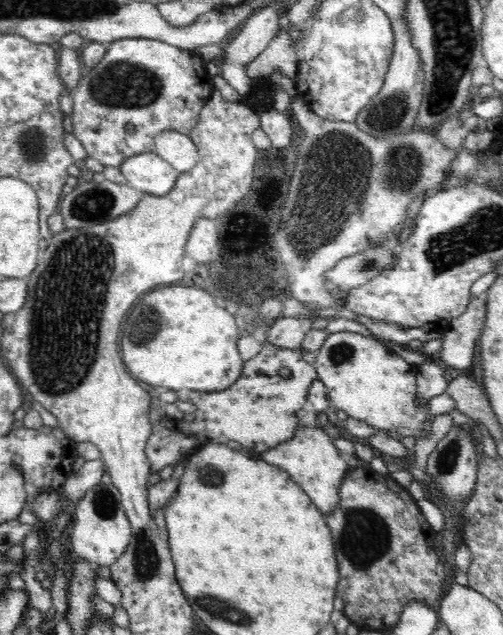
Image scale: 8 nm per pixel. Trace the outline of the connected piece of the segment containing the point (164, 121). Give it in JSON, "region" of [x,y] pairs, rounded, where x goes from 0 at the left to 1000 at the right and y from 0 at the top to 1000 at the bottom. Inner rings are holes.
{"region":[[[294,60],[231,63],[231,66],[213,69],[211,85],[203,88],[201,98],[183,107],[173,107],[163,123],[159,123],[159,129],[137,145],[145,156],[145,178],[141,180],[145,208],[149,208],[145,213],[163,225],[163,230],[171,235],[177,246],[191,249],[199,258],[227,261],[227,265],[239,266],[239,258],[243,258],[250,249],[258,249],[258,246],[266,246],[266,243],[282,243],[282,239],[306,239],[306,216],[314,208],[322,208],[322,205],[348,205],[358,211],[376,214],[378,205],[382,205],[382,202],[390,198],[390,192],[398,189],[398,170],[406,167],[412,157],[414,139],[417,139],[417,132],[400,115],[396,90],[386,80],[362,79],[330,66]],[[250,195],[264,195],[268,198],[268,209],[254,209],[254,206],[247,203],[250,202]]]}

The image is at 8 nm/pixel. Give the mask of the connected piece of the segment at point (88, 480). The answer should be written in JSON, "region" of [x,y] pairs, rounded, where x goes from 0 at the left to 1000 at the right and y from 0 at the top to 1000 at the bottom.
{"region":[[[201,724],[171,726],[153,745],[143,743],[131,753],[131,759],[113,773],[121,772],[145,791],[157,789],[175,772],[199,762],[209,742]]]}

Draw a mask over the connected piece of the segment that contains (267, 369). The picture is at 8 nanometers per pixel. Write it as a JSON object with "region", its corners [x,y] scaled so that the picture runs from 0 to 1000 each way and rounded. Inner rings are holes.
{"region":[[[527,537],[523,551],[481,573],[481,589],[457,611],[433,617],[390,616],[376,620],[380,633],[394,644],[386,652],[390,658],[384,666],[364,660],[336,660],[300,644],[302,683],[290,696],[298,746],[342,731],[358,734],[386,702],[416,693],[465,693],[489,710],[497,709],[511,717],[577,693],[584,677],[592,671],[602,671],[588,649],[602,643],[610,631],[612,611],[628,597],[628,578],[604,567],[596,551],[551,548]],[[561,580],[577,583],[577,591],[569,595],[557,592],[553,583]]]}

